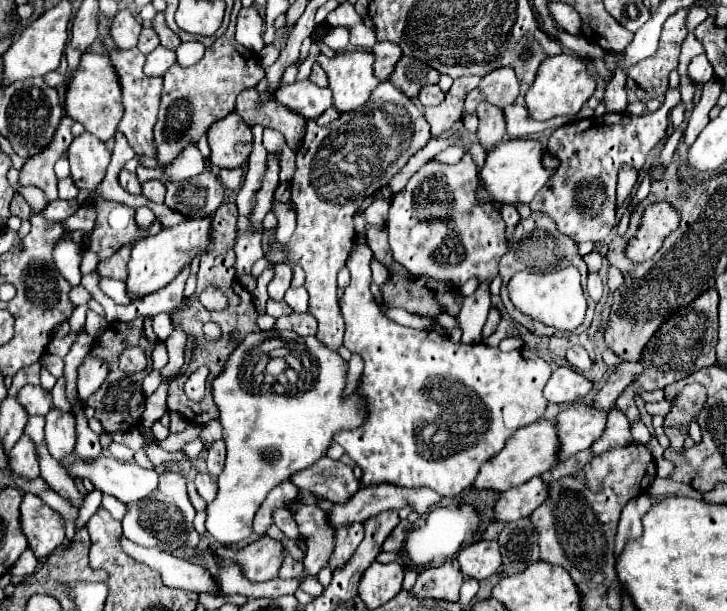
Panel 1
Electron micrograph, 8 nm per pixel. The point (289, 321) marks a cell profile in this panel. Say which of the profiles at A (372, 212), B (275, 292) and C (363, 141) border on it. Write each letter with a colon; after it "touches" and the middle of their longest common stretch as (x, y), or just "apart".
A: apart
B: apart
C: touches (315, 320)

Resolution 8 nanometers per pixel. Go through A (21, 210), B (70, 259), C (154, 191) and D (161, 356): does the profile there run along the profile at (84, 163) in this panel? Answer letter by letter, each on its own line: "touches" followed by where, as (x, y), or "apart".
A: apart
B: apart
C: apart
D: apart

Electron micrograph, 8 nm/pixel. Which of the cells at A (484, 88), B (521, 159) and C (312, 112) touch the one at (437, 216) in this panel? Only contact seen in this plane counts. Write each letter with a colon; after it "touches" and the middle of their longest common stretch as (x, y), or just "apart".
A: apart
B: touches (476, 194)
C: apart

